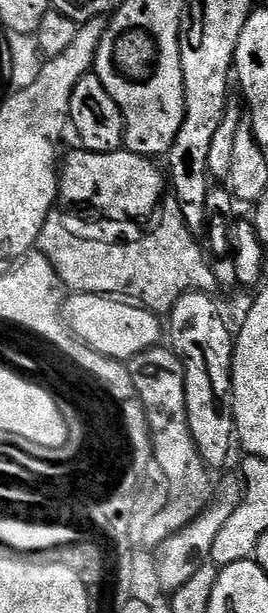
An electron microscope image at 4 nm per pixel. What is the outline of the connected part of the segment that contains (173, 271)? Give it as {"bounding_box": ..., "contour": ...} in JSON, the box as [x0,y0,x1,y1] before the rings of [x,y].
{"bounding_box":[36,197,218,316],"contour":[[[167,197],[161,203],[161,214],[162,223],[139,242],[97,242],[94,238],[81,238],[56,216],[50,216],[43,224],[36,246],[54,265],[69,291],[75,294],[108,294],[133,300],[162,316],[173,309],[182,294],[213,291],[218,281],[203,243],[191,232],[188,224],[184,224],[184,216],[180,216],[177,198]]]}

